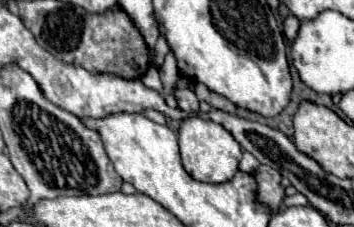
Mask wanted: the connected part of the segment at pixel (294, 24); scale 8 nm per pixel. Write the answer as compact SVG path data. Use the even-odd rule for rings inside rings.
M287 16L285 22L283 22L283 34L285 34L285 38L293 42L295 36L297 36L297 30L299 30L299 20L295 16Z

